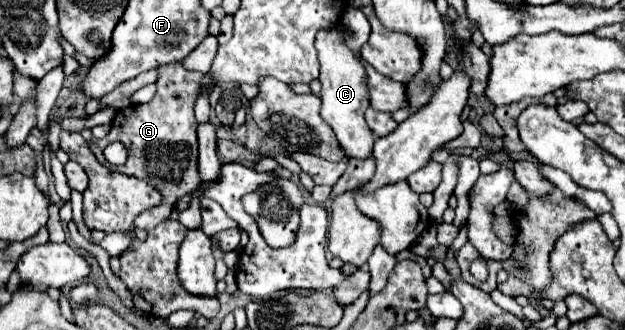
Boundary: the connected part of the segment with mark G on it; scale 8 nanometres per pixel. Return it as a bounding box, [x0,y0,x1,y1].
[90,62,202,230]

